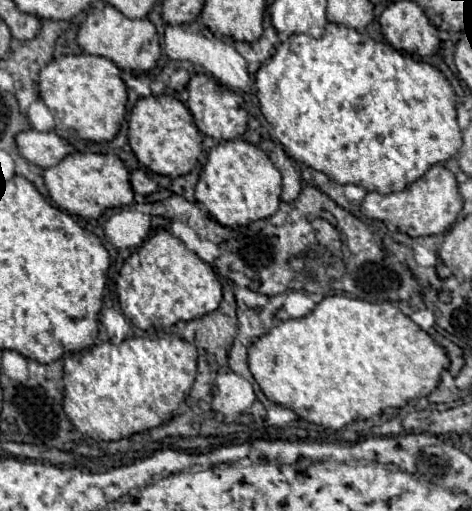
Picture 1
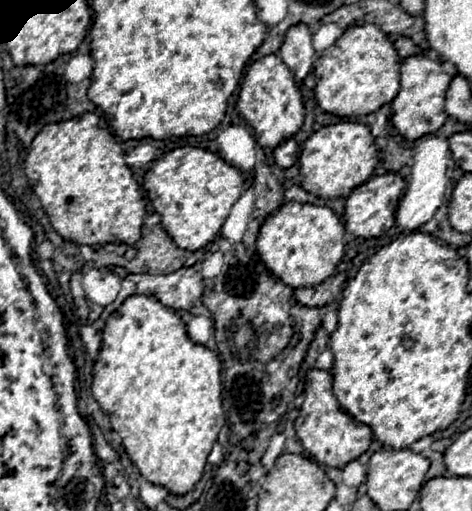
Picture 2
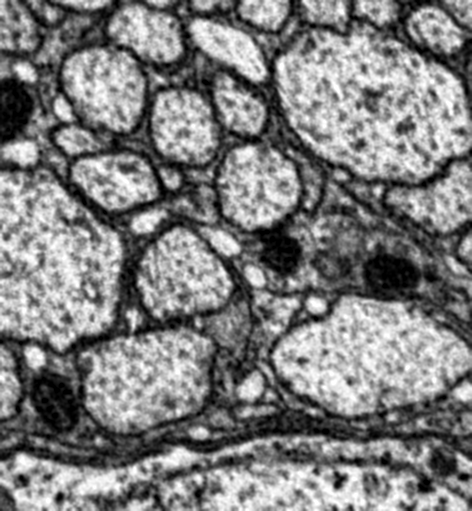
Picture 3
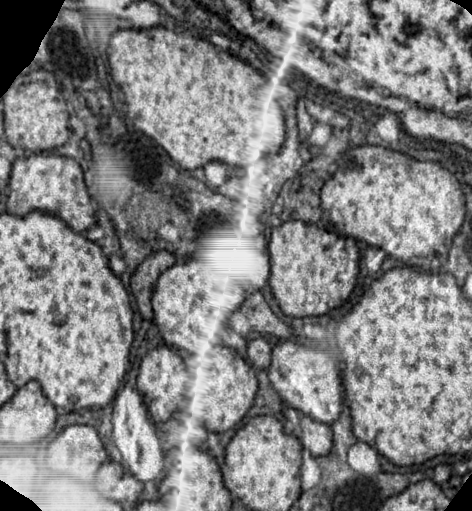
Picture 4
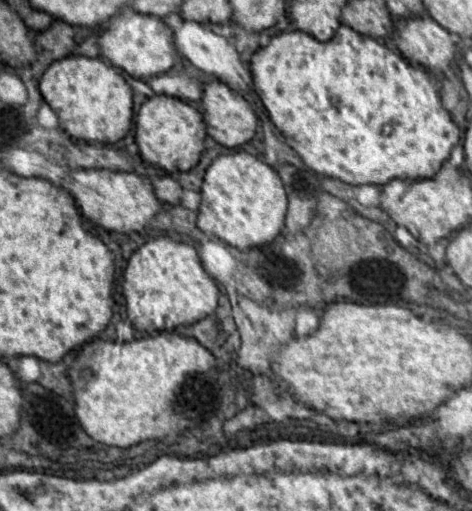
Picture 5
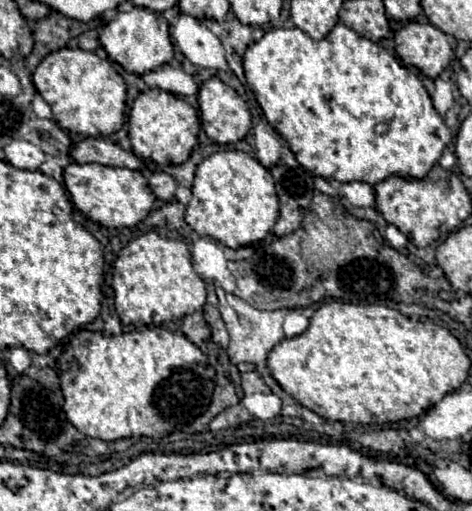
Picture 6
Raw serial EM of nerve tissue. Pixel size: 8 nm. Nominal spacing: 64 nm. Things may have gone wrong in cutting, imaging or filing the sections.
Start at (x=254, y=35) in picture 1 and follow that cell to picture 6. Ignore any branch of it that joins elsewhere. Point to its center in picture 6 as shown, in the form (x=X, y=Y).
(x=258, y=2)

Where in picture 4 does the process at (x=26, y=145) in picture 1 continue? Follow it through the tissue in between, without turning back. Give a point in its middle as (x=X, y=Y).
(x=316, y=437)

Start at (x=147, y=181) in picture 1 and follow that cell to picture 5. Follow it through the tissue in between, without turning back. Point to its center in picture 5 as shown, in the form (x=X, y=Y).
(x=166, y=189)

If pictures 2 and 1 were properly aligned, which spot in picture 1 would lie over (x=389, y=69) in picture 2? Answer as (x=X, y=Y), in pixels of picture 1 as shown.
(x=89, y=64)

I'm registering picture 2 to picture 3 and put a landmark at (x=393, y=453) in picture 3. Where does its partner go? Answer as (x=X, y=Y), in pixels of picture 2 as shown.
(x=73, y=442)

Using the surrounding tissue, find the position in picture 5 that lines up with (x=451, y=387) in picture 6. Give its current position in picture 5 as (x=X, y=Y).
(x=465, y=386)

